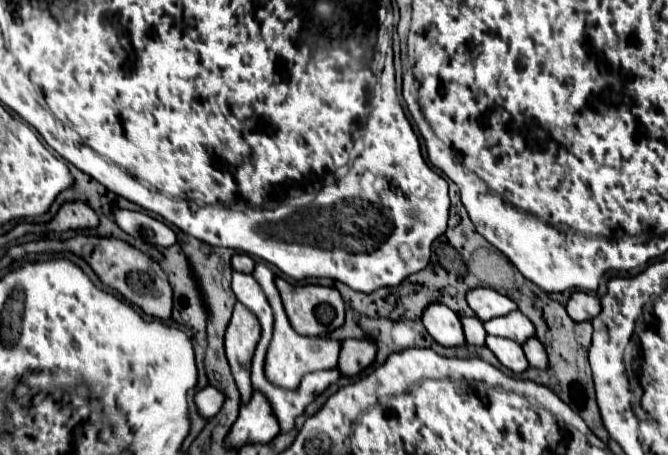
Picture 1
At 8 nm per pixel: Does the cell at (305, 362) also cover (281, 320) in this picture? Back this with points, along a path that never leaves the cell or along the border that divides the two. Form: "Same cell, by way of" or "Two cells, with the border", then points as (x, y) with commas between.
Same cell, by way of (305, 361)

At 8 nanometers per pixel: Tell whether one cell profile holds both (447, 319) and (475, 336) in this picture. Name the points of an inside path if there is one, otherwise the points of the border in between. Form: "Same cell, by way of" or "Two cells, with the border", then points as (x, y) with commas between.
Two cells, with the border (460, 317), (463, 334), (465, 335), (466, 346)

